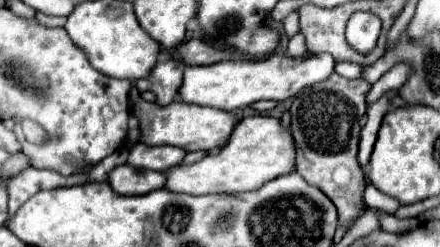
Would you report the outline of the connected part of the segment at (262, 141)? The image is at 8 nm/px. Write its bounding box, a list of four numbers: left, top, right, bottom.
[167,115,295,193]

